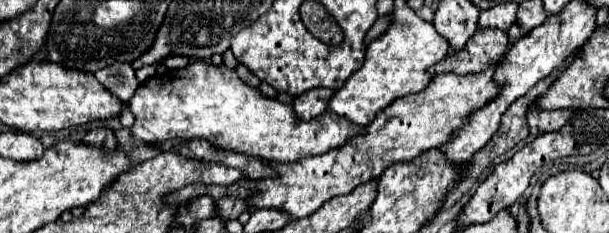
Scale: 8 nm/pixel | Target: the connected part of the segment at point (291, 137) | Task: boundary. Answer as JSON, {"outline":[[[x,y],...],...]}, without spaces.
{"outline":[[[195,61],[189,63],[185,69],[175,69],[175,71],[165,71],[163,75],[155,75],[139,85],[135,91],[133,99],[129,101],[129,111],[135,115],[135,125],[131,133],[145,141],[145,143],[155,143],[155,141],[165,141],[165,139],[205,139],[213,147],[221,151],[231,151],[247,157],[259,157],[267,161],[297,161],[307,155],[319,155],[325,151],[331,151],[345,143],[345,139],[361,133],[363,127],[355,127],[355,123],[345,121],[343,117],[333,115],[333,113],[323,113],[317,119],[311,121],[299,121],[293,115],[291,105],[283,105],[275,99],[267,99],[261,95],[259,89],[245,85],[235,71],[227,67],[215,67],[205,61]]]}

